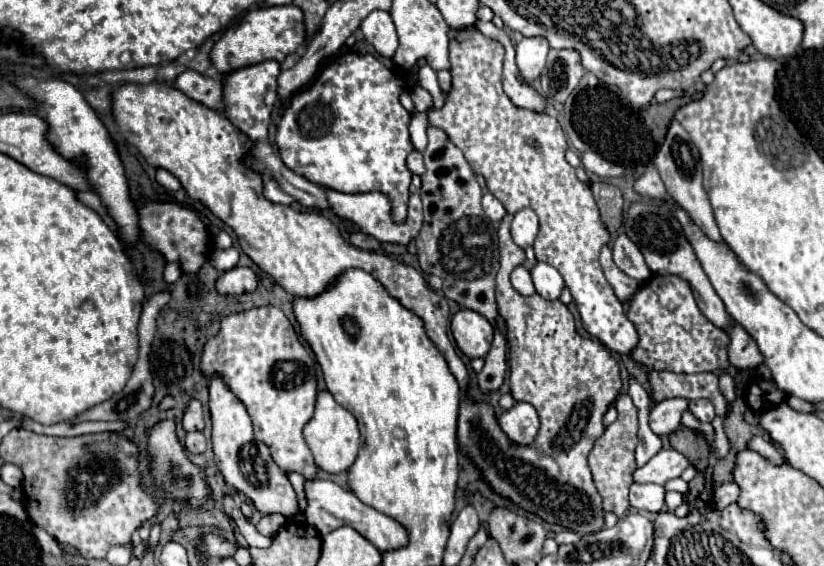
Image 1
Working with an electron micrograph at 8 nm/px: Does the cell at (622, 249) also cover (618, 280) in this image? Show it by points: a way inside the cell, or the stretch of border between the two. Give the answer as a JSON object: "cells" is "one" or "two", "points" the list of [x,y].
{"cells":"two","points":[[610,244],[612,259],[616,267],[628,275],[628,277],[644,281]]}

